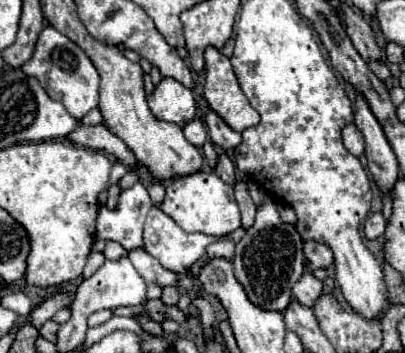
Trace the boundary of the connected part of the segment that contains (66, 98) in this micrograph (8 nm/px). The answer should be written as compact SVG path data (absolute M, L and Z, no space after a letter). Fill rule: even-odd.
M47 26L41 30L37 44L35 44L35 52L33 52L31 60L27 60L21 66L21 70L27 76L35 76L43 84L43 88L47 88L47 92L51 96L61 100L61 104L65 106L65 110L69 114L75 114L75 118L83 118L99 102L99 74L97 74L93 62L77 44L73 44L67 36L59 34L53 26ZM55 54L59 54L59 62L53 60Z

